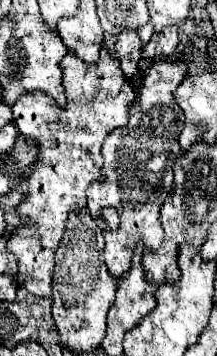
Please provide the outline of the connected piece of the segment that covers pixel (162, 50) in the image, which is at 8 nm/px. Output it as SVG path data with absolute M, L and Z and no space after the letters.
M167 26L167 30L161 30L159 34L153 34L151 40L143 46L145 58L159 58L159 56L171 56L177 48L177 26Z

